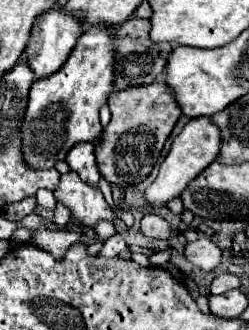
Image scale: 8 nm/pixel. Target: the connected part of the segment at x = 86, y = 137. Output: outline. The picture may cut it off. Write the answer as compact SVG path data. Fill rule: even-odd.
M96 27L88 33L82 33L62 69L32 83L24 125L20 125L20 137L24 159L34 169L52 169L58 161L66 159L66 153L76 143L92 143L102 133L98 111L112 93L112 77L112 31Z

